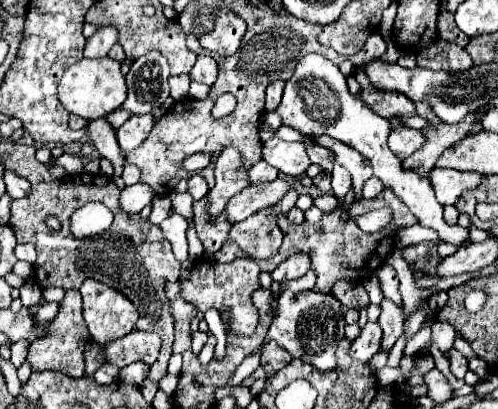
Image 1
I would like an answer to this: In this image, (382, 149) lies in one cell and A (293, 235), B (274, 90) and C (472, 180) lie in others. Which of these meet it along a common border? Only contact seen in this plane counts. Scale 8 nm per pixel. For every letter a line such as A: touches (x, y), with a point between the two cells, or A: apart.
A: touches (403, 202)
B: touches (281, 95)
C: touches (434, 192)

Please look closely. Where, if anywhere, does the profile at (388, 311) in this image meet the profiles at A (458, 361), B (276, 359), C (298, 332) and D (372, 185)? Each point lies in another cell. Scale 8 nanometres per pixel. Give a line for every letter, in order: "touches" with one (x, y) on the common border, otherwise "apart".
A: apart
B: apart
C: apart
D: apart

